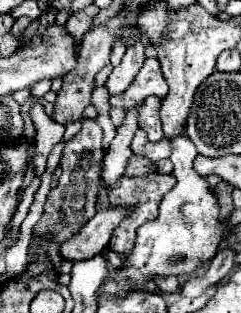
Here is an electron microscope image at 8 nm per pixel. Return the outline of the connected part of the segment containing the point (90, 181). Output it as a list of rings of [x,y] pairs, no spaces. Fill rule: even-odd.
[[[82,119],[82,129],[68,141],[68,145],[62,151],[62,159],[60,159],[62,177],[58,179],[58,185],[48,193],[44,215],[34,227],[36,237],[38,233],[54,233],[54,237],[58,237],[58,243],[62,243],[66,237],[78,233],[78,229],[86,225],[90,217],[94,217],[102,159],[104,159],[102,127],[94,119]]]

